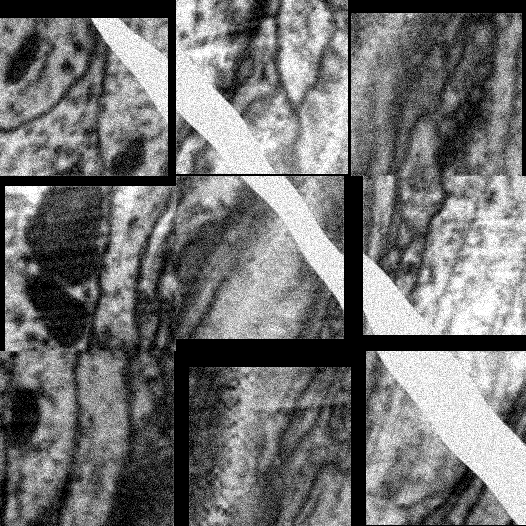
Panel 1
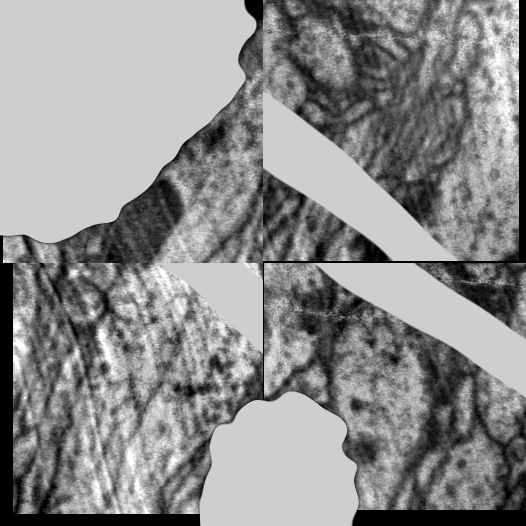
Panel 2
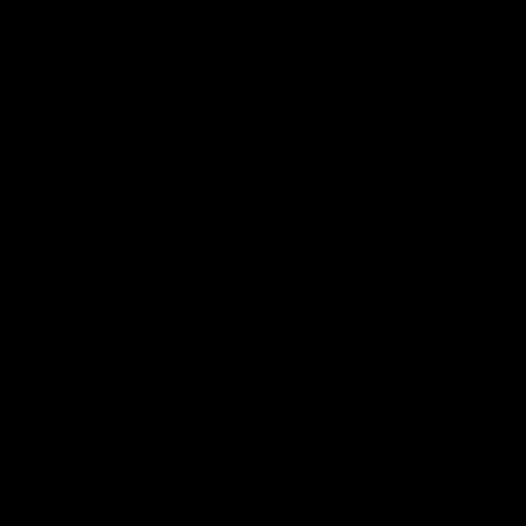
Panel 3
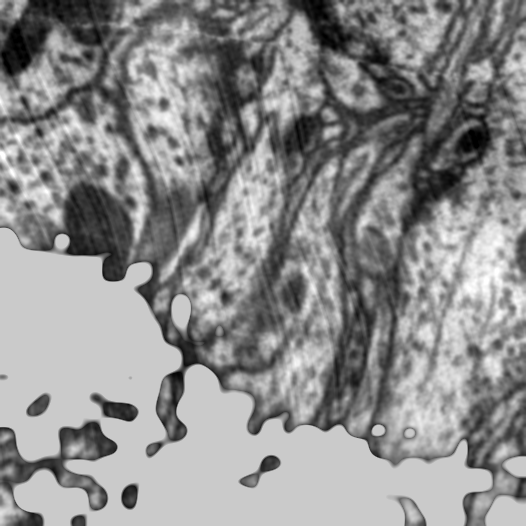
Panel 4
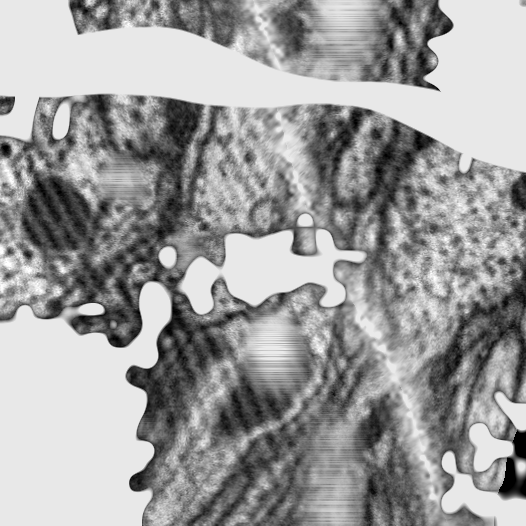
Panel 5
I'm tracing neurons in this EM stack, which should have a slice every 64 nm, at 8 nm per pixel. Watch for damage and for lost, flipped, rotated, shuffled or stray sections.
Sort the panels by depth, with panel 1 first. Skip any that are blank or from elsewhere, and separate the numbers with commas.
1, 2, 4, 5

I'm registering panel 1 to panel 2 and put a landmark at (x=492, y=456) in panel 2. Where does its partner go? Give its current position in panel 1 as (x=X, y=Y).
(x=286, y=112)

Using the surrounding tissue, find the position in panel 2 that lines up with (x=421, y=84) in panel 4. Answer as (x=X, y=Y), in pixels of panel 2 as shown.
(x=408, y=53)

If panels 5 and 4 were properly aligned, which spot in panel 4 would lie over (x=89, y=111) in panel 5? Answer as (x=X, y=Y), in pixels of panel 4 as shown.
(x=120, y=135)

